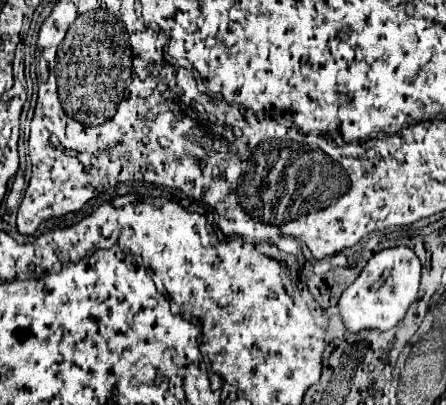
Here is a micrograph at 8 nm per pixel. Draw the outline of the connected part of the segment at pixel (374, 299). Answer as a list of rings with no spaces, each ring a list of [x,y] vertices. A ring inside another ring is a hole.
[[[397,246],[381,250],[371,256],[359,278],[341,294],[337,304],[339,314],[351,332],[363,328],[377,328],[377,330],[395,328],[407,314],[409,306],[417,300],[419,282],[421,282],[421,262],[411,248]]]

